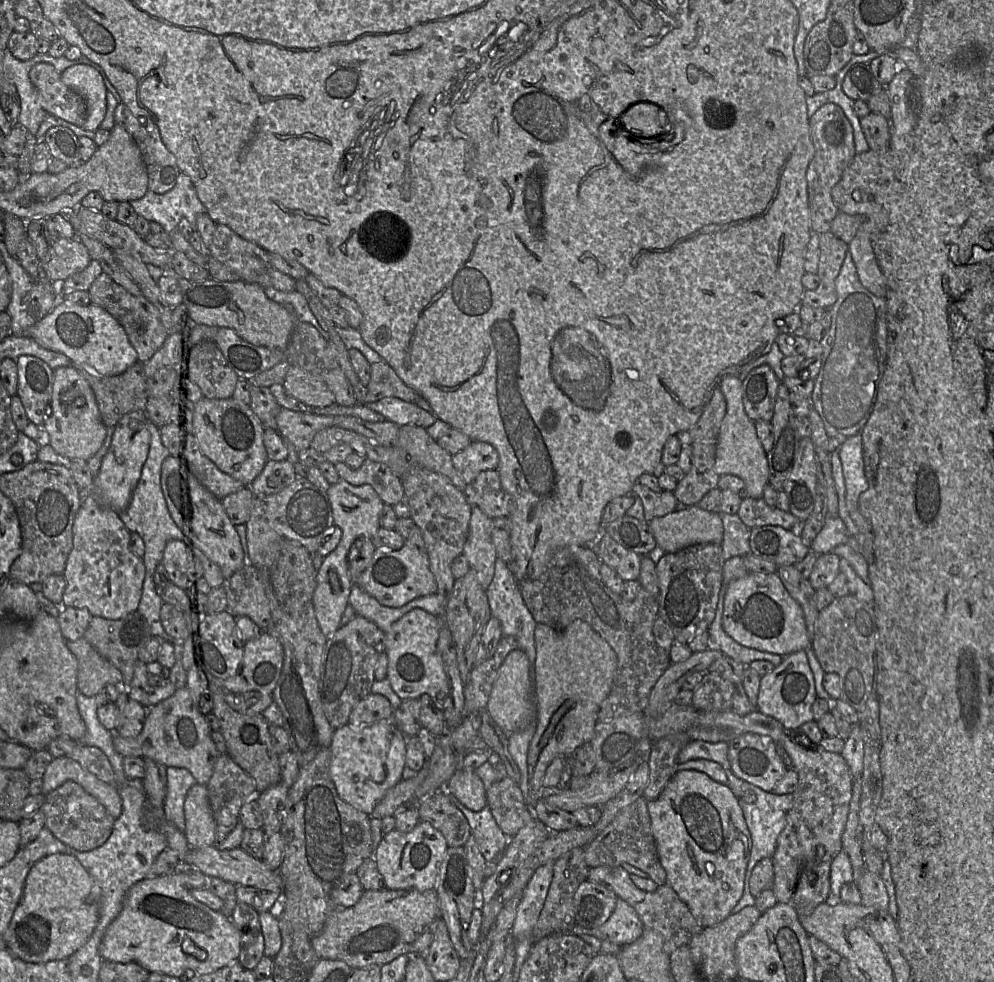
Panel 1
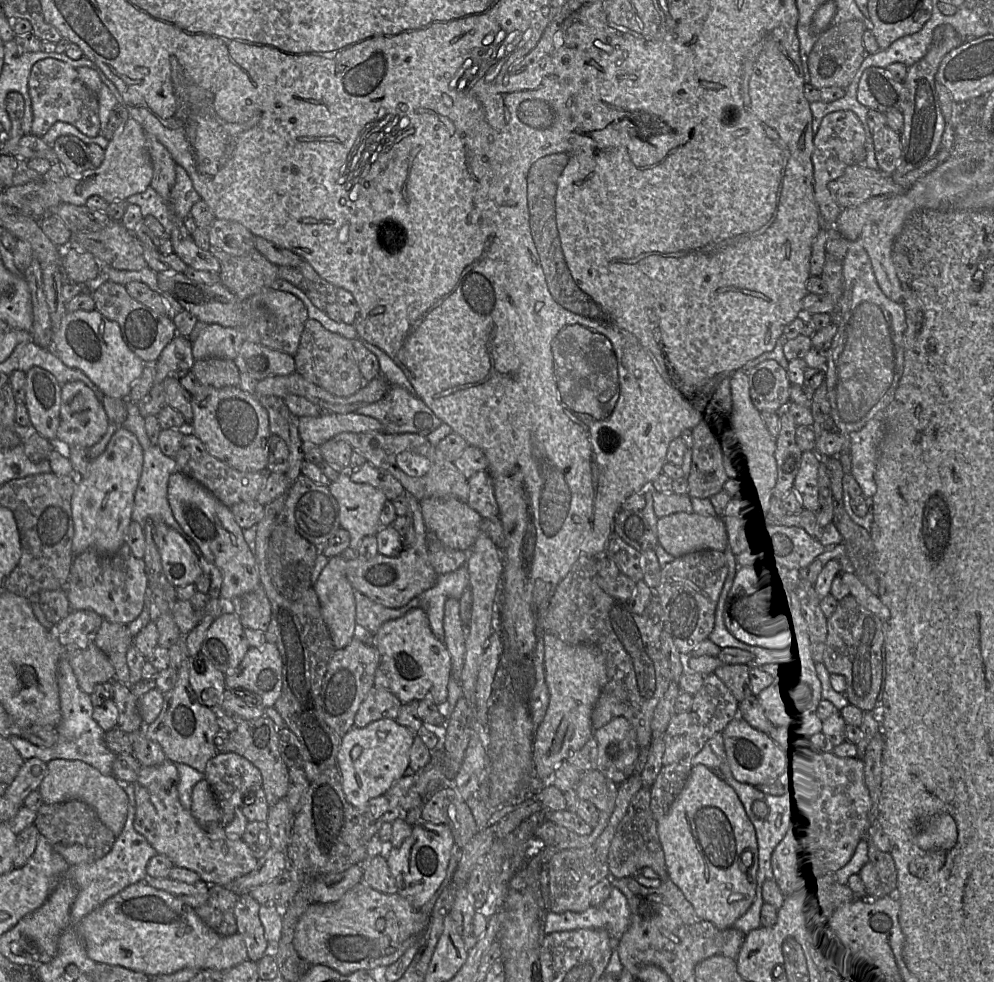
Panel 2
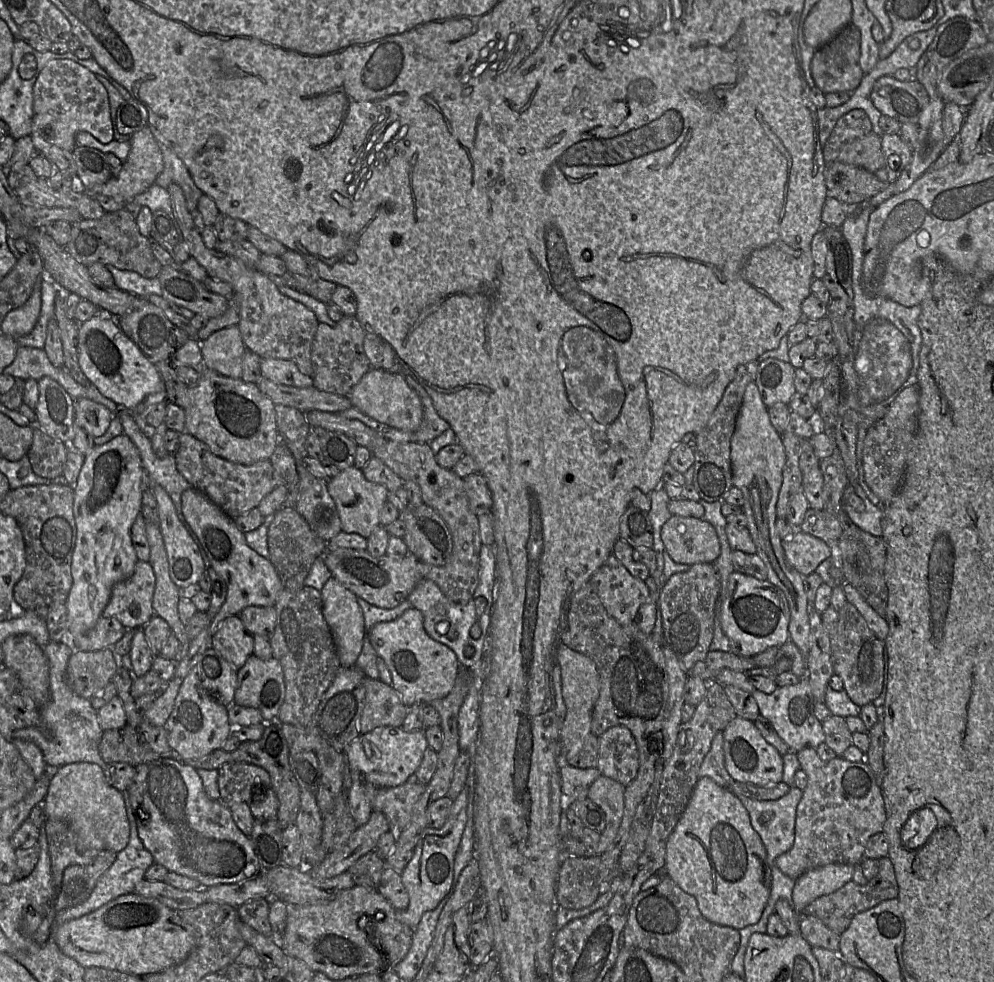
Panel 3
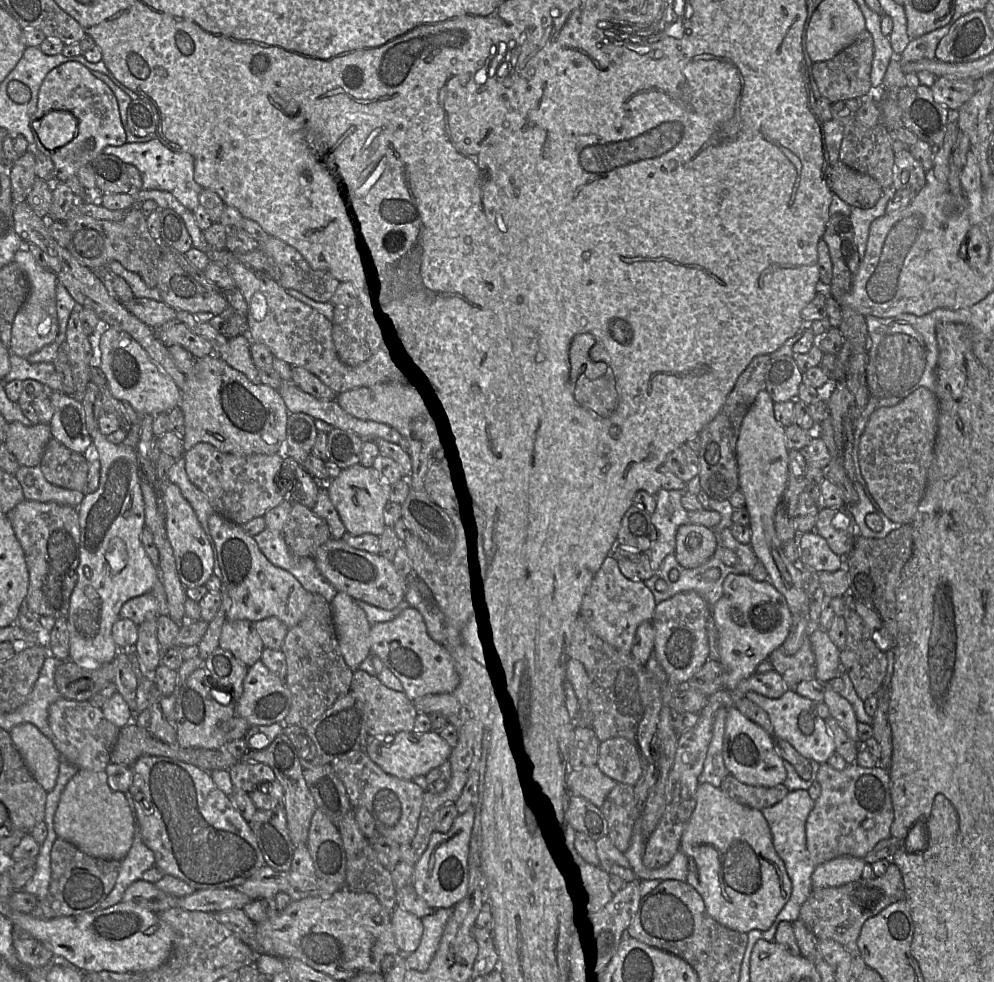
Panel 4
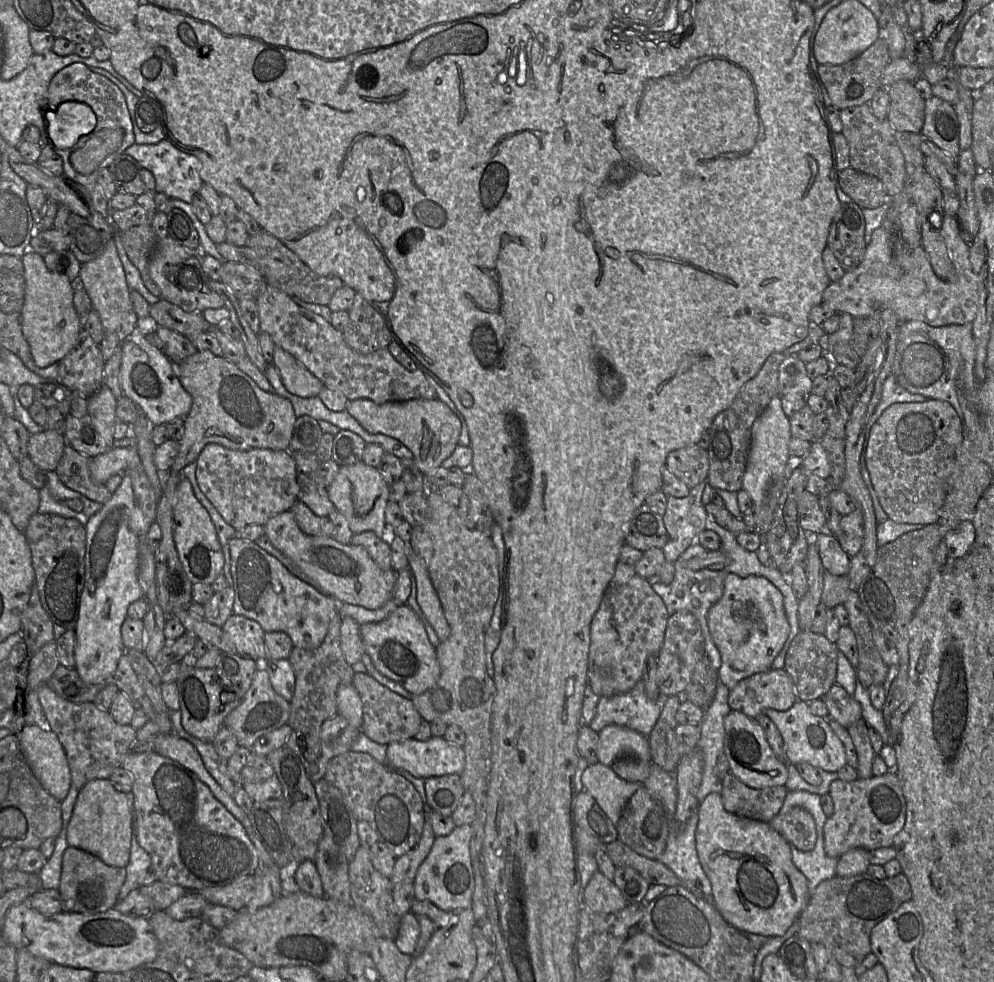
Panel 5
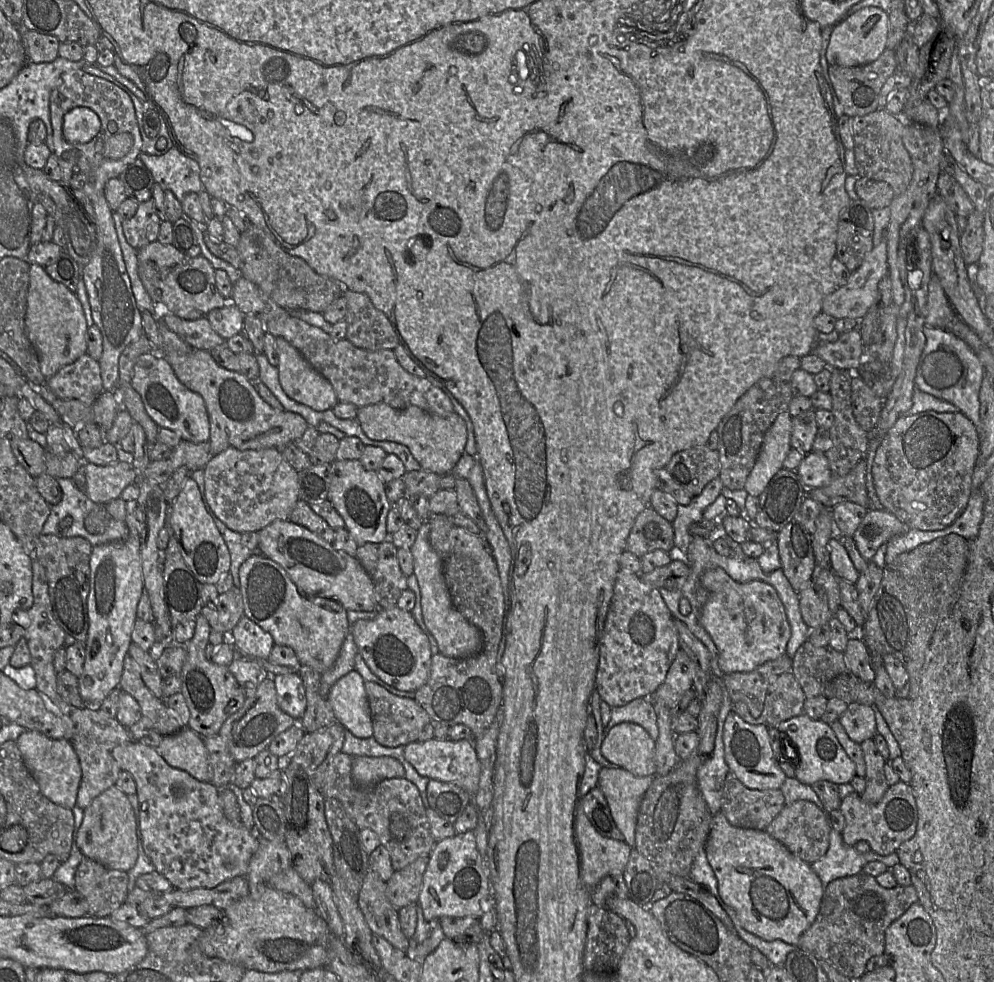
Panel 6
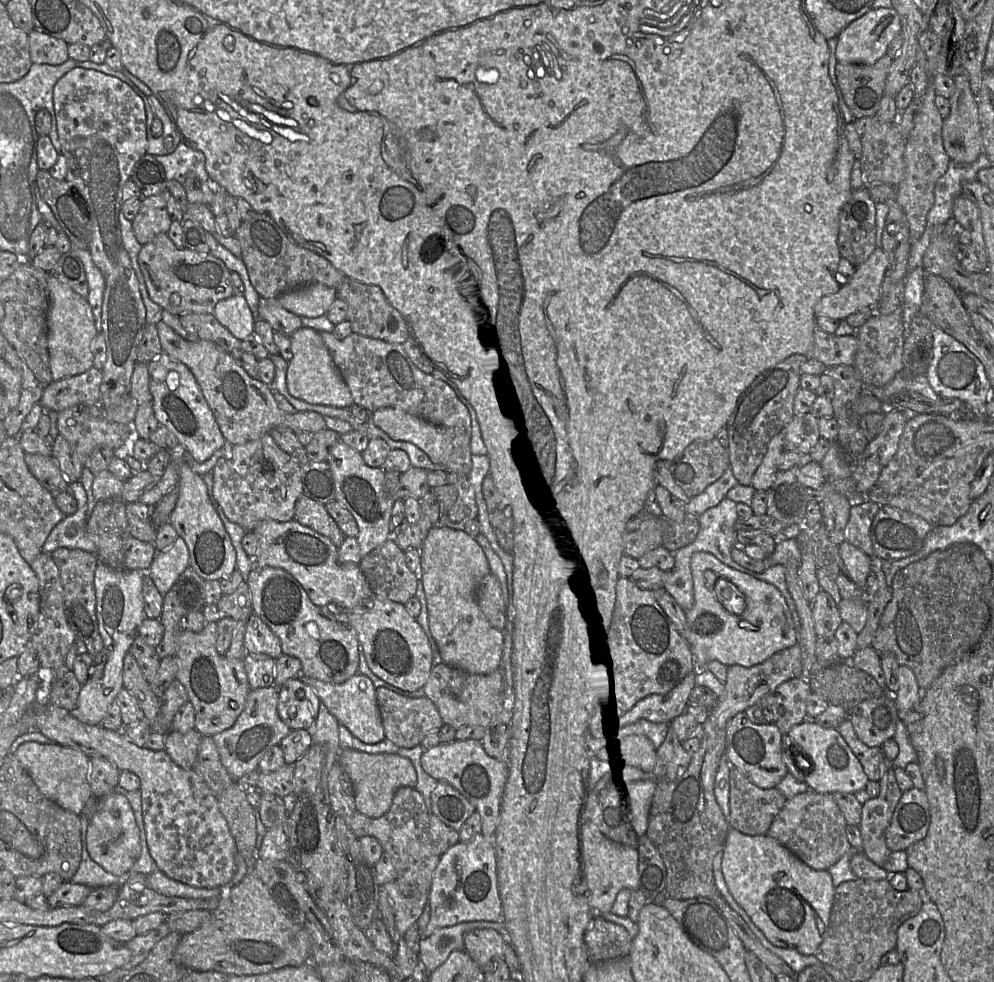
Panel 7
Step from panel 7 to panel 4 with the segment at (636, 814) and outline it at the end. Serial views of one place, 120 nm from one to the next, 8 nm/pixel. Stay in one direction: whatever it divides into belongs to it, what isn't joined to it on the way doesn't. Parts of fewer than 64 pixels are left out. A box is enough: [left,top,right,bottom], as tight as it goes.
[567,764,618,808]

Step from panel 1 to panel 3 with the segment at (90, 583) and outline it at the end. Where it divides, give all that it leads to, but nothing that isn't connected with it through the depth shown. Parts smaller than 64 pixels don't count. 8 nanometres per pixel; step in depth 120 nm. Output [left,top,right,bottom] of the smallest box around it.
[102,561,155,629]

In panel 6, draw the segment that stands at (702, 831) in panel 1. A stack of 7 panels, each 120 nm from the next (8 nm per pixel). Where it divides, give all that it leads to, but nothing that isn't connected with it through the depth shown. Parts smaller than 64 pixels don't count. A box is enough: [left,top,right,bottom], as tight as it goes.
[704,811,824,947]

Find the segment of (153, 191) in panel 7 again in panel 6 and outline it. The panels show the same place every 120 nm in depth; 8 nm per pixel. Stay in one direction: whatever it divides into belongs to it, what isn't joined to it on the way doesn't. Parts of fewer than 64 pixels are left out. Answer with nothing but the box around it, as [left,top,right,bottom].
[118,158,155,203]

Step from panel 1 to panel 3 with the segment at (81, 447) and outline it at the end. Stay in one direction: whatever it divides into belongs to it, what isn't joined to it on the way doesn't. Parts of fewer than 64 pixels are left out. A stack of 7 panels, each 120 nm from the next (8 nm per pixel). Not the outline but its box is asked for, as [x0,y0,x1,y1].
[74,398,115,438]

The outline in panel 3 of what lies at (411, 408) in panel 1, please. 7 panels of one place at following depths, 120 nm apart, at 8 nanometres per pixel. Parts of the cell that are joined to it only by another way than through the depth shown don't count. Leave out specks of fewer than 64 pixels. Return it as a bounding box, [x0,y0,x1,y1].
[339,374,450,443]

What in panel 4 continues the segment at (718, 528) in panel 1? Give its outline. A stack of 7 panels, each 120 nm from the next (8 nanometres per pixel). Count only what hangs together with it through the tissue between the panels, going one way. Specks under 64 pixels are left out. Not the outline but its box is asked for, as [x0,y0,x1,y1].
[674,523,717,568]

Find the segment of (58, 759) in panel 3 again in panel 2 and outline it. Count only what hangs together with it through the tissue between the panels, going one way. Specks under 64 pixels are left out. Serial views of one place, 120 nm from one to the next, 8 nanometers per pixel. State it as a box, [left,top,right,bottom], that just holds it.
[8,654,117,776]

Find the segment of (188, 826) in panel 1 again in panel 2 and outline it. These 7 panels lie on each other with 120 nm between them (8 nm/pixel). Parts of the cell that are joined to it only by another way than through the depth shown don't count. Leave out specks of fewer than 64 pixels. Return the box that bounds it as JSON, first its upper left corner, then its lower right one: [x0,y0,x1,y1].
[190,779,222,829]

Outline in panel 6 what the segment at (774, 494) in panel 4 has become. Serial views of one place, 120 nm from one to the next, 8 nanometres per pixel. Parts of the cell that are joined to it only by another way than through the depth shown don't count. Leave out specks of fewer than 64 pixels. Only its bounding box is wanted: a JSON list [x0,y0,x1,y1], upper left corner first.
[745,411,792,497]

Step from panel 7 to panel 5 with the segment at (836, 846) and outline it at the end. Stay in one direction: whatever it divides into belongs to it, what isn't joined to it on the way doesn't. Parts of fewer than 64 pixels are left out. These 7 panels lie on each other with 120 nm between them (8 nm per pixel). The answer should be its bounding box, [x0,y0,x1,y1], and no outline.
[769,807,817,852]

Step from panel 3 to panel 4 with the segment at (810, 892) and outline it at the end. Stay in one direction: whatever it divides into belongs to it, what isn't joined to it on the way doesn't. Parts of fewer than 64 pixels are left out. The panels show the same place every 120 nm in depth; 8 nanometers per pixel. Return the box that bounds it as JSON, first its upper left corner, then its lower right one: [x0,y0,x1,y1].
[812,856,866,890]

